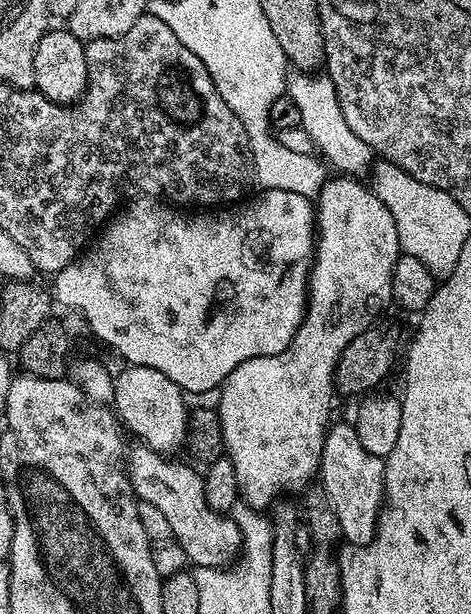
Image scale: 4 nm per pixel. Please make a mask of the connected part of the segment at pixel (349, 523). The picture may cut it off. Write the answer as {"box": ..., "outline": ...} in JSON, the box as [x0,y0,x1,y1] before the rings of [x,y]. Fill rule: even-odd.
{"box":[320,423,386,547],"outline":[[[334,423],[326,430],[320,484],[336,511],[343,538],[350,540],[349,544],[354,547],[367,545],[378,533],[380,514],[384,508],[386,463],[383,458],[372,455],[364,443],[360,443],[360,435],[353,424]]]}

